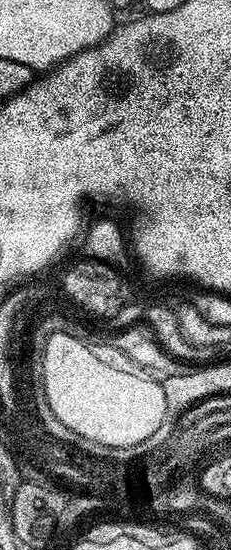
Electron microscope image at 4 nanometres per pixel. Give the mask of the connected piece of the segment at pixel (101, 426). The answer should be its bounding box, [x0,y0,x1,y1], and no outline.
[42,330,167,449]

